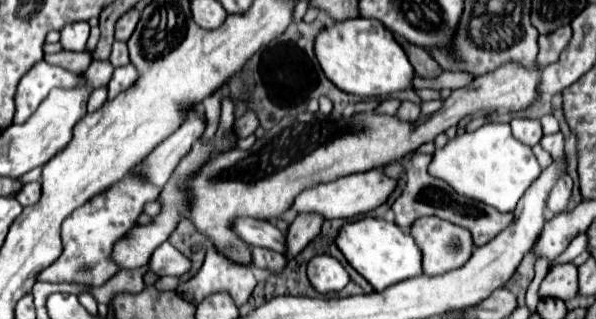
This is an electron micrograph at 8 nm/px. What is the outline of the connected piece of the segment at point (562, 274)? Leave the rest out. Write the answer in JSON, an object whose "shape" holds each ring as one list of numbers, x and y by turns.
{"shape":[[573,263,553,267,547,277,541,281,539,297,559,297,563,301,577,295,577,267]]}

